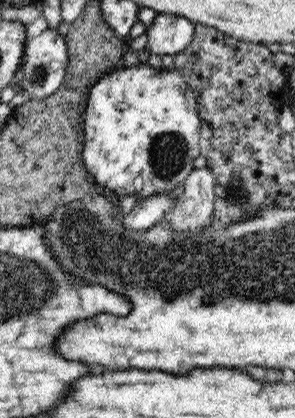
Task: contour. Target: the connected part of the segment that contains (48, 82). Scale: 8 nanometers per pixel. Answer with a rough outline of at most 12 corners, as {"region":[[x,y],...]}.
{"region":[[47,29],[26,43],[29,99],[51,97],[68,65],[65,38]]}

